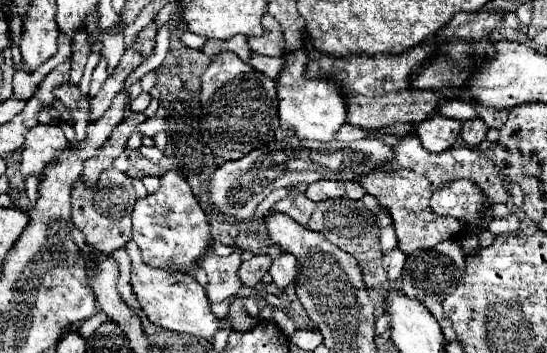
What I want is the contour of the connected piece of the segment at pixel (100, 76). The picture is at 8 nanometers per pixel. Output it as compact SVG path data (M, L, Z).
M100 59L100 63L96 65L96 69L94 69L94 73L92 73L92 83L90 83L90 95L92 95L92 97L100 91L100 87L104 85L106 79L108 79L108 73L106 73L106 59Z

